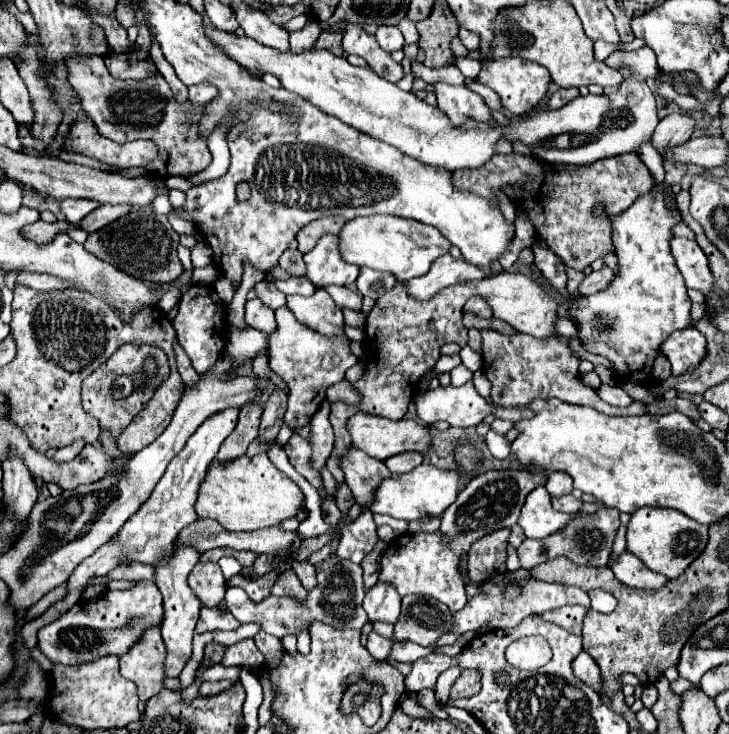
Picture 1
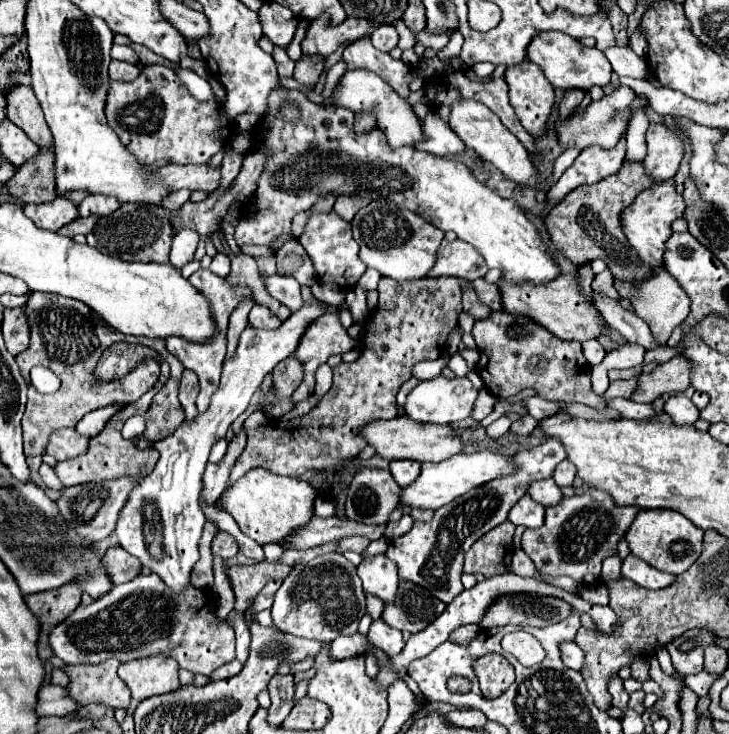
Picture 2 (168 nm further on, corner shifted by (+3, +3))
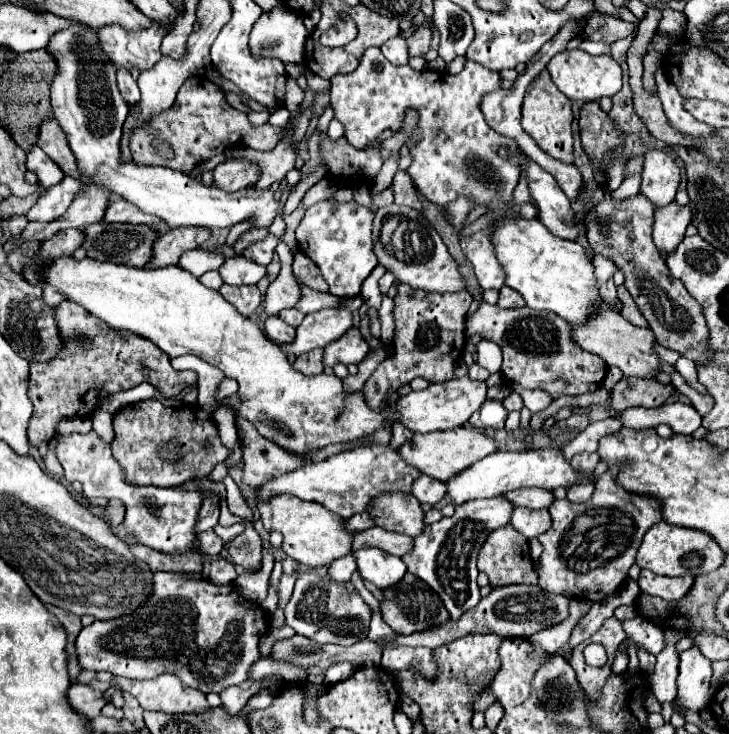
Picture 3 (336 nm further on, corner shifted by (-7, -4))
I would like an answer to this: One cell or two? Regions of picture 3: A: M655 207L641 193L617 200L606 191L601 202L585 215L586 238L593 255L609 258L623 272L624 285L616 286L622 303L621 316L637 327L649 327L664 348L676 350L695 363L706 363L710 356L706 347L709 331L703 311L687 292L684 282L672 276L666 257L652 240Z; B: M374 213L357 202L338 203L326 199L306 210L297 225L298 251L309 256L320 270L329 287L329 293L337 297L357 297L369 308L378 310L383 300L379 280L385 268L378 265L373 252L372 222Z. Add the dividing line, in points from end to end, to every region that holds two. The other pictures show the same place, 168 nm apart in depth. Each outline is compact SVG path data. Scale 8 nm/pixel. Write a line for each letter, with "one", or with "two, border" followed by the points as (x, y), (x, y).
A: two, border (624, 284), (636, 305), (648, 326)
B: two, border (378, 265), (362, 282), (360, 295)

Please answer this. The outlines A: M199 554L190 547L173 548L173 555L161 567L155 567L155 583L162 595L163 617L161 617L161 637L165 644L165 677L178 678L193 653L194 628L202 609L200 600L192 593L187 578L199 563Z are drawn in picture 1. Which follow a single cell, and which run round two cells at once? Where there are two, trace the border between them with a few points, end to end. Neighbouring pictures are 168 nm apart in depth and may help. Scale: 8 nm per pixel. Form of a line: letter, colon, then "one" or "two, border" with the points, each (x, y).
A: one

